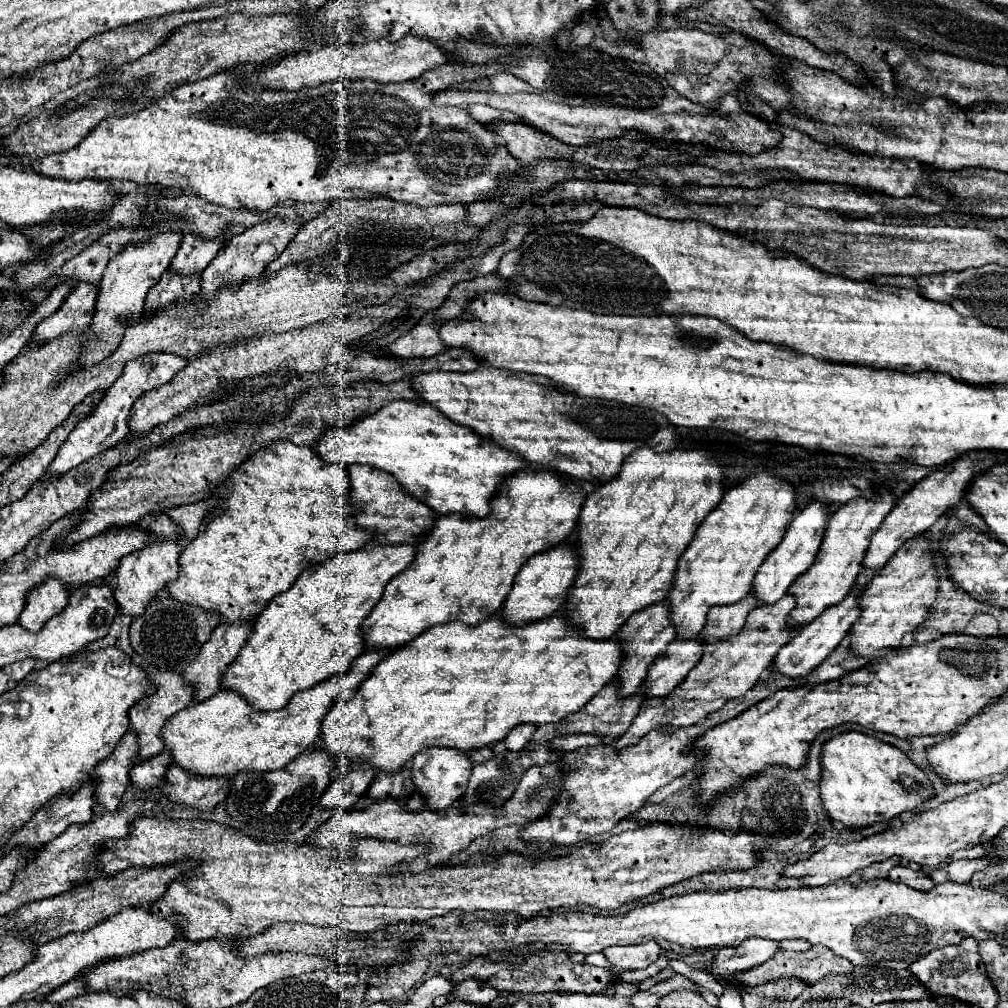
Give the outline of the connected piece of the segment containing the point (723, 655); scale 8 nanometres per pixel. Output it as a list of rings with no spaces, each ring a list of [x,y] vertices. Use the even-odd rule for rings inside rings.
[[[793,595],[781,597],[775,605],[755,607],[747,617],[745,627],[735,637],[731,637],[729,641],[705,645],[699,663],[689,671],[685,681],[667,697],[647,699],[641,705],[637,719],[633,719],[633,723],[629,725],[629,731],[625,731],[625,735],[621,735],[617,743],[613,743],[613,749],[621,751],[629,745],[635,745],[649,731],[667,733],[673,727],[697,725],[707,717],[707,713],[721,709],[729,699],[743,697],[749,689],[757,685],[759,677],[769,669],[777,651],[793,637],[795,629],[787,625],[787,615],[791,613],[793,607],[795,607]]]

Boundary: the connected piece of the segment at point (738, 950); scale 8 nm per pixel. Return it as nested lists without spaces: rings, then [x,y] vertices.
[[[747,939],[745,943],[741,943],[741,947],[719,949],[713,963],[721,965],[721,967],[727,967],[729,969],[729,983],[733,983],[735,973],[743,973],[743,971],[749,971],[749,969],[765,963],[777,951],[779,951],[779,947],[777,947],[775,941]]]

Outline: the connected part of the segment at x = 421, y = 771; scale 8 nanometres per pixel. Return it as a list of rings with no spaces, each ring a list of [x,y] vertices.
[[[429,749],[415,755],[411,763],[411,781],[415,791],[425,799],[425,807],[431,811],[445,811],[455,801],[459,801],[467,789],[467,781],[471,775],[471,763],[467,755],[461,751],[445,751],[445,749]]]

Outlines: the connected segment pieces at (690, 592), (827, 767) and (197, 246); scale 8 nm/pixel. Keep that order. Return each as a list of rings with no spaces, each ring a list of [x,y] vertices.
[[[751,475],[737,487],[731,487],[729,491],[725,491],[721,503],[703,519],[703,523],[697,527],[693,535],[693,541],[679,557],[675,577],[673,577],[673,587],[665,597],[665,601],[669,603],[669,619],[673,627],[677,627],[677,639],[695,639],[705,627],[707,613],[711,607],[733,605],[751,591],[751,583],[759,565],[783,539],[787,523],[795,513],[795,497],[797,495],[793,487],[789,487],[789,483],[773,475]]]
[[[857,731],[837,735],[823,745],[821,769],[823,769],[823,775],[821,775],[819,789],[821,789],[823,807],[833,821],[843,823],[847,829],[861,829],[861,827],[871,827],[875,823],[889,823],[891,819],[899,817],[901,813],[915,811],[923,803],[927,803],[935,797],[929,775],[923,769],[919,769],[915,763],[911,763],[903,751],[899,751],[897,747],[887,745],[871,735],[857,733]]]
[[[185,235],[177,255],[173,257],[169,265],[169,271],[177,275],[201,273],[211,263],[211,259],[219,253],[219,249],[221,249],[221,241],[217,239],[207,241],[207,239],[199,239],[193,235]]]

